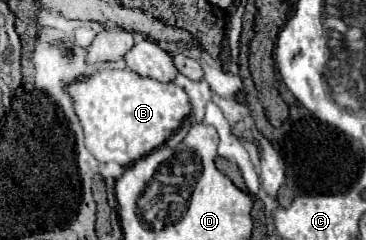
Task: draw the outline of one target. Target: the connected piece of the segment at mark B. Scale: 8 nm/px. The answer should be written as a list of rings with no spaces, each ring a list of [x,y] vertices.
[[[130,69],[98,71],[88,79],[68,85],[68,93],[74,99],[74,109],[82,121],[86,147],[102,163],[116,161],[128,167],[164,145],[164,141],[182,125],[182,119],[194,115],[192,101],[184,89],[174,83],[142,77]]]

